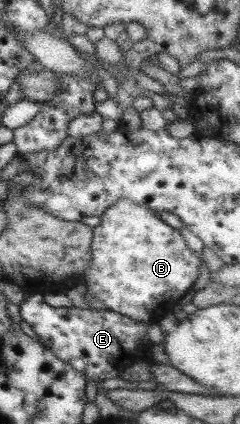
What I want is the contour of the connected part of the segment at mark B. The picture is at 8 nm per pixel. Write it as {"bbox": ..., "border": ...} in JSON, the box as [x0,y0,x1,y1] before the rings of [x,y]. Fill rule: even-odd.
{"bbox":[83,198,201,324],"border":[[[119,198],[109,205],[99,216],[99,224],[92,227],[90,242],[91,264],[83,276],[84,300],[100,300],[107,310],[137,322],[149,324],[176,310],[180,298],[191,289],[199,276],[201,259],[185,245],[177,229],[163,223],[159,217],[145,206],[133,204],[127,198]]]}

